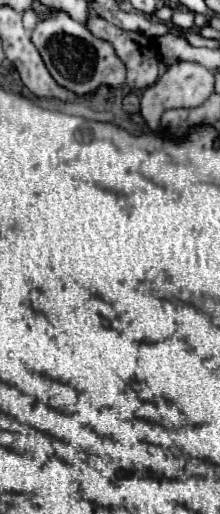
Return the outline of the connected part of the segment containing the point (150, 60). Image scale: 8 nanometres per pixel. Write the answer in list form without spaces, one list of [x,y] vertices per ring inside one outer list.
[[[90,16],[90,30],[94,36],[110,42],[116,54],[128,68],[130,88],[148,88],[158,78],[158,46],[154,38],[142,36],[138,32],[122,30],[100,16]]]

